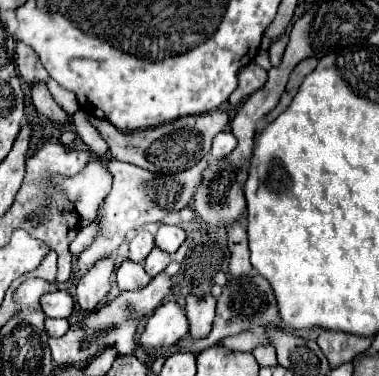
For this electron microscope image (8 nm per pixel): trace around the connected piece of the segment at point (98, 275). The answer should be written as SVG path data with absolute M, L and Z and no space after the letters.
M101 258L97 260L79 280L77 284L77 302L83 310L93 312L99 302L105 300L109 288L111 288L111 274L115 270L113 258Z

